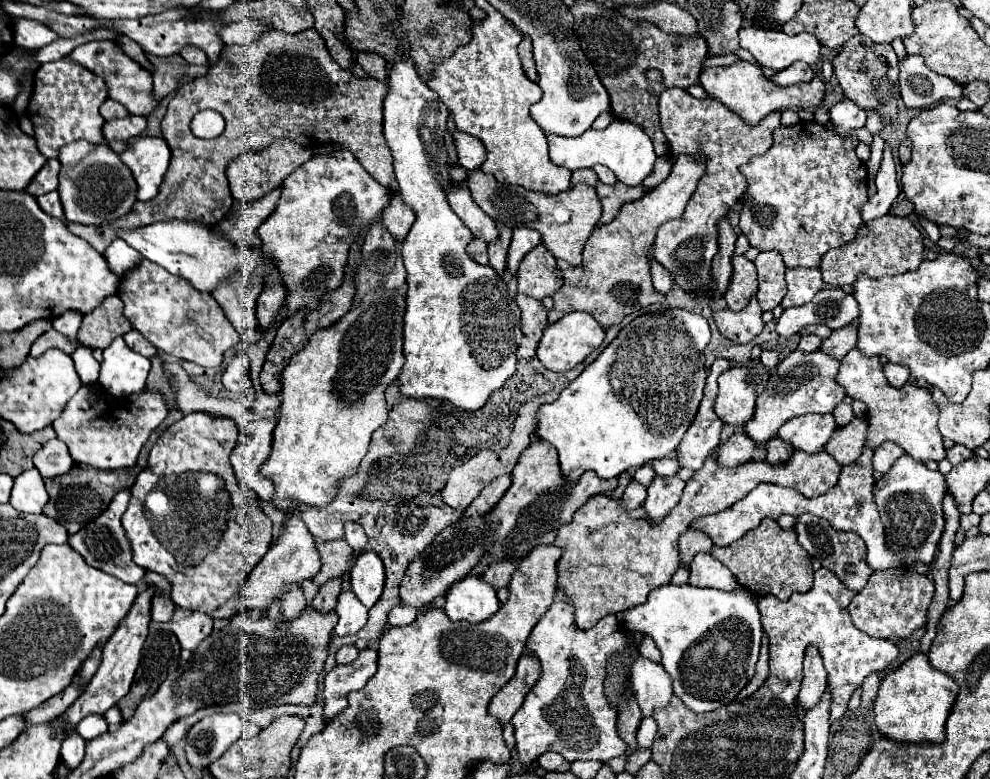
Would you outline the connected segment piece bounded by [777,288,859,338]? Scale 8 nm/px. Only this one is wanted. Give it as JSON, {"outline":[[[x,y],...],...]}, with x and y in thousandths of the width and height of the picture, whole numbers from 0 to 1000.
{"outline":[[[831,370],[819,388],[807,395],[793,395],[785,411],[785,429],[789,434],[799,434],[811,421],[825,416],[835,416],[837,421],[845,424],[860,416],[866,406],[868,390],[860,377],[852,375],[849,370]]]}

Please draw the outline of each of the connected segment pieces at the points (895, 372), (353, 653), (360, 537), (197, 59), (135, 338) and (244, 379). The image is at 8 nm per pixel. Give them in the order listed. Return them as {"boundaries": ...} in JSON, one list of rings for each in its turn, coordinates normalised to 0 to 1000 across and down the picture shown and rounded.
{"boundaries":[[[[894,467],[894,483],[896,483],[896,490],[904,498],[908,498],[910,493],[914,493],[918,488],[918,472],[916,470],[910,470],[910,467]]],[[[344,829],[340,834],[340,852],[355,852],[361,845],[363,834],[359,829]]],[[[351,670],[348,673],[348,693],[357,703],[359,711],[365,711],[371,701],[371,685],[369,685],[367,675],[361,673],[361,670]]],[[[189,59],[181,67],[191,82],[209,82],[209,72],[205,64],[201,64],[199,59]]],[[[130,424],[130,426],[124,431],[124,436],[126,436],[126,442],[128,442],[132,449],[140,452],[140,454],[146,457],[146,460],[155,460],[155,457],[159,454],[159,447],[157,447],[148,434],[144,434],[138,424]]],[[[241,452],[233,467],[229,467],[223,490],[233,503],[247,503],[254,498],[254,483],[252,483],[252,457],[249,452]]]]}

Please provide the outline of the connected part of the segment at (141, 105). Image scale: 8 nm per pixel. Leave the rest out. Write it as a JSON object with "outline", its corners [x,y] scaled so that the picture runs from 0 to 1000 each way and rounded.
{"outline":[[[113,51],[88,54],[80,62],[76,62],[70,74],[84,82],[92,92],[100,95],[108,105],[110,126],[114,126],[114,128],[122,131],[124,136],[128,136],[128,141],[132,146],[151,149],[159,139],[159,131],[155,128],[155,116],[153,116],[155,113],[153,95],[148,90],[144,90],[136,77],[126,72],[126,67],[122,64],[122,59],[118,54]]]}

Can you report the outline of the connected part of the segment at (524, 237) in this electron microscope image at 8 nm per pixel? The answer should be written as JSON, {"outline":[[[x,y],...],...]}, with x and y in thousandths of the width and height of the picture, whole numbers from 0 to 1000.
{"outline":[[[520,293],[518,295],[518,306],[516,306],[516,316],[512,321],[512,352],[518,354],[524,344],[524,336],[530,331],[530,326],[534,321],[538,321],[538,316],[542,316],[546,311],[546,300],[538,293]]]}

